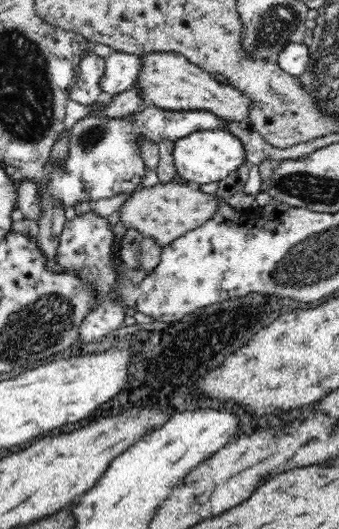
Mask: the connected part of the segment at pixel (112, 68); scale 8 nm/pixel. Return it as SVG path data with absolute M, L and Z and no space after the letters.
M114 51L105 58L106 68L100 85L104 91L104 96L115 96L135 87L143 67L142 57L143 54Z

